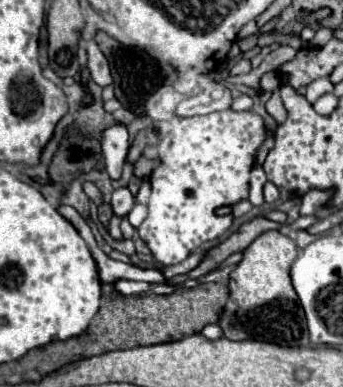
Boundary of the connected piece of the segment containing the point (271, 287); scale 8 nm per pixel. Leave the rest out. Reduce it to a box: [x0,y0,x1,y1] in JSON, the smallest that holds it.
[220,231,308,347]

